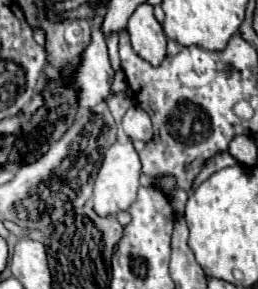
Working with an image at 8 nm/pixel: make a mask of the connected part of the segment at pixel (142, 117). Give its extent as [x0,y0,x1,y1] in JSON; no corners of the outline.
[123,106,153,142]

